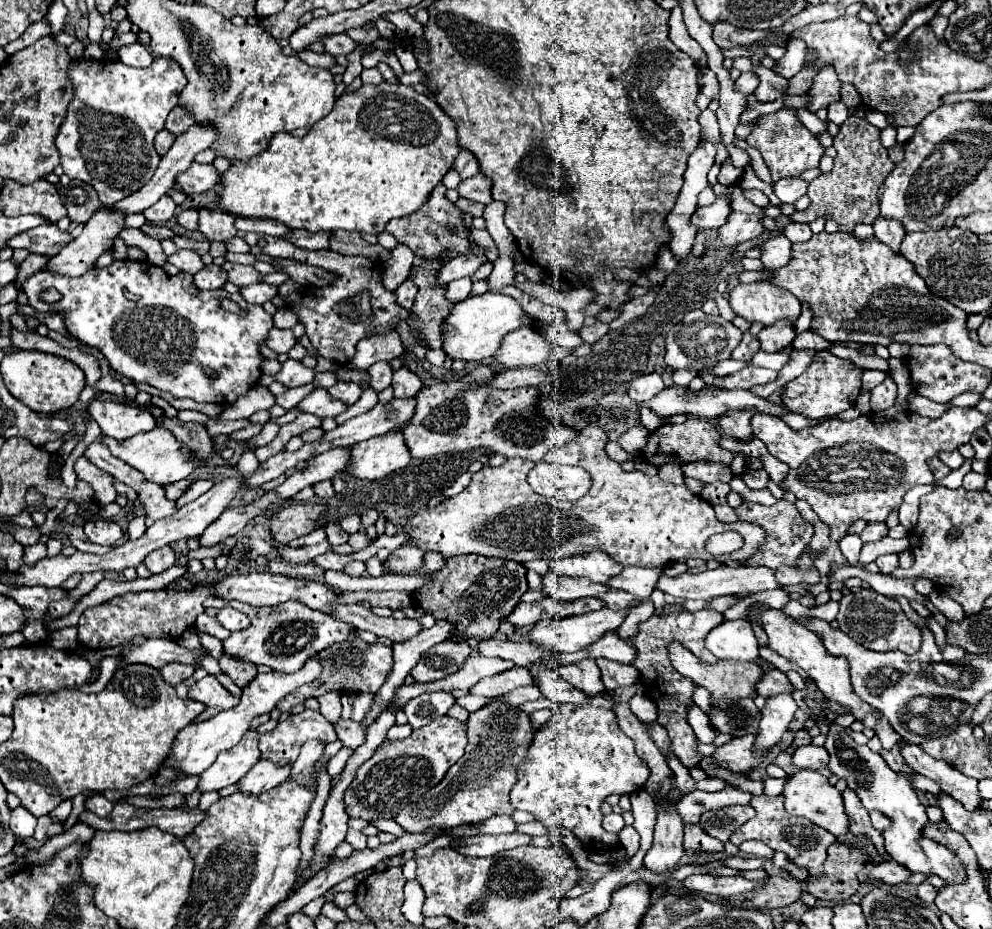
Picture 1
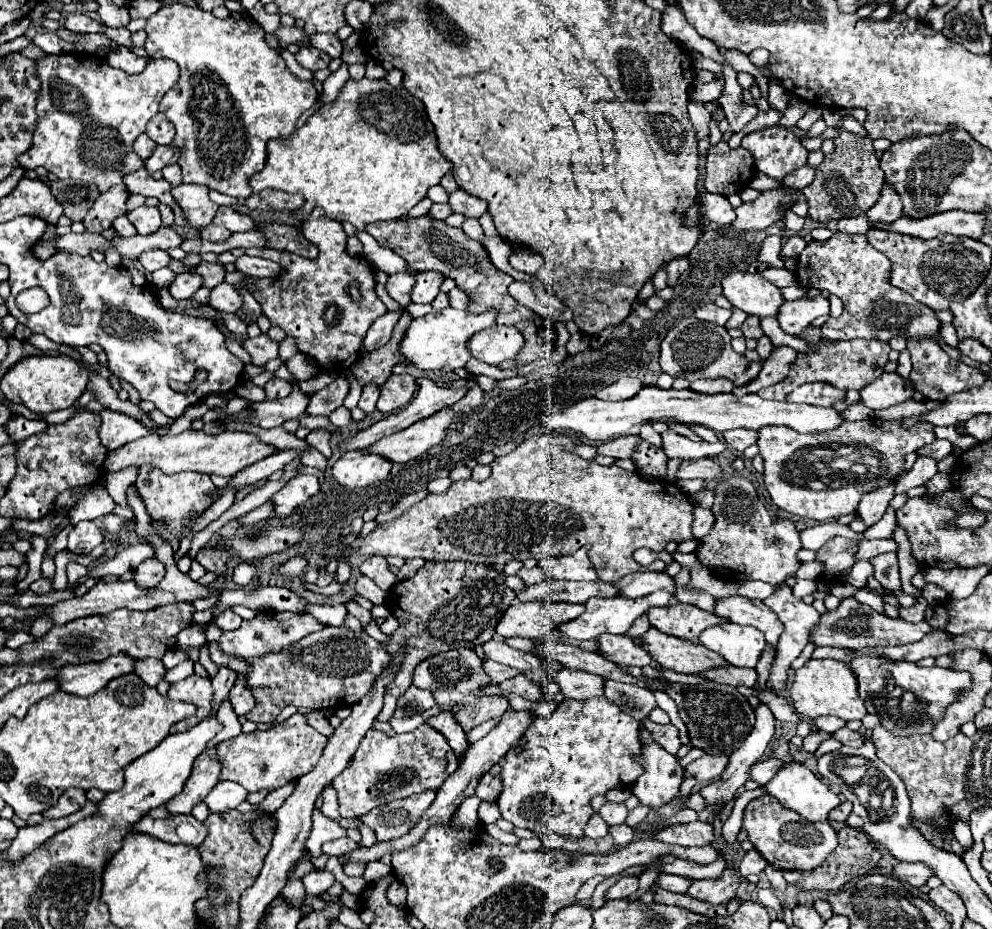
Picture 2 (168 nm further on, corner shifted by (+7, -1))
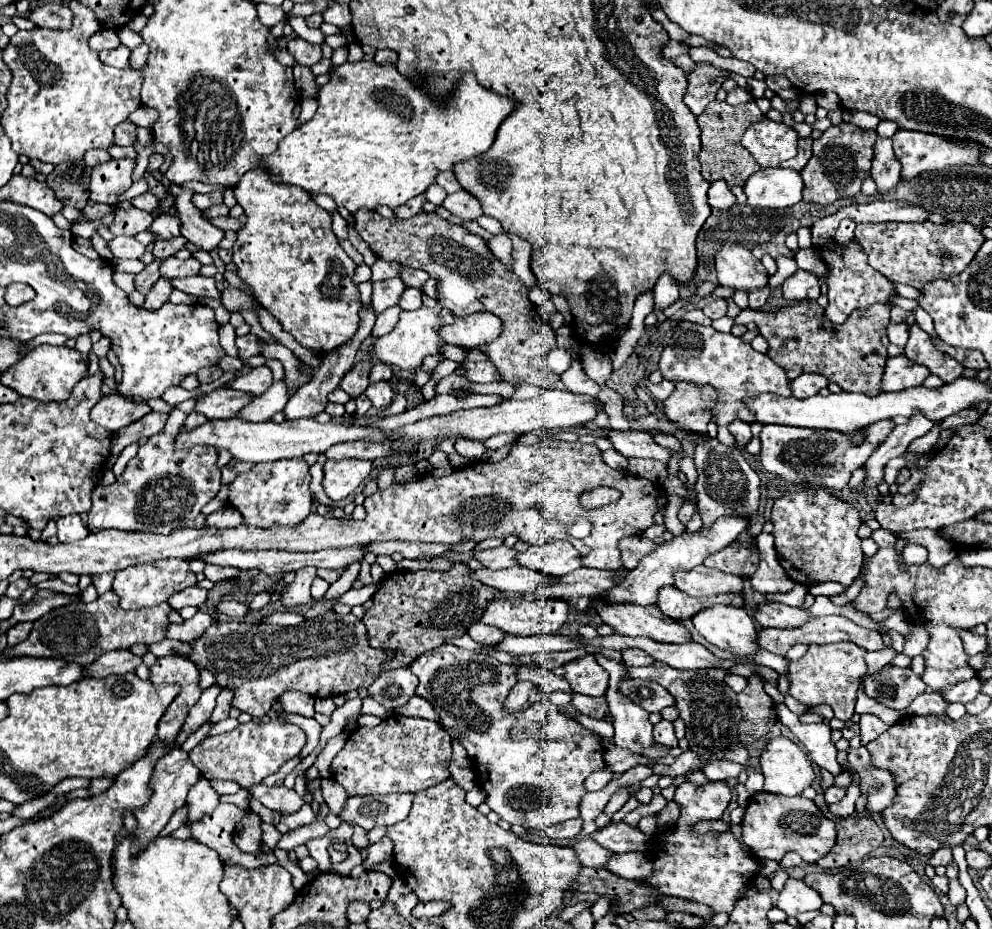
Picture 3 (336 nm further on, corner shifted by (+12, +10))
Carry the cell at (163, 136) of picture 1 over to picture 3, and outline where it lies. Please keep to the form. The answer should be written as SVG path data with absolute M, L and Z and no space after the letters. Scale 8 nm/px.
M122 121L120 125L114 127L114 143L120 145L120 147L126 147L130 145L134 139L136 139L136 133L134 133L134 123L130 121Z

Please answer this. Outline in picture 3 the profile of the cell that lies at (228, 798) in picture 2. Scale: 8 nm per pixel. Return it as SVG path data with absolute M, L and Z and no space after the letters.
M200 779L186 797L186 807L188 807L188 821L186 825L192 825L196 821L200 821L204 815L210 815L216 805L218 805L218 793L212 789L208 779Z

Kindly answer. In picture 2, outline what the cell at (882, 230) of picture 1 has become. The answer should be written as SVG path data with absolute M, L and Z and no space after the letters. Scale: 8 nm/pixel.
M883 184L881 198L871 210L867 210L867 218L871 230L875 230L877 224L893 224L897 218L901 218L901 200L897 198L897 192Z

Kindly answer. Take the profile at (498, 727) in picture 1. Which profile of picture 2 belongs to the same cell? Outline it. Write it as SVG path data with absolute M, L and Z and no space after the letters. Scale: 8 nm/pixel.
M427 790L397 802L389 802L361 816L361 822L367 824L377 834L377 840L399 838L401 834L407 834L419 822L425 810L433 804L435 796L437 796L435 790Z

